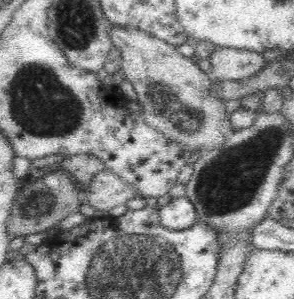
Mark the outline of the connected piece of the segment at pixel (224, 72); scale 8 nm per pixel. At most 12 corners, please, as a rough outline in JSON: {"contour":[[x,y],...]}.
{"contour":[[216,47],[214,82],[257,76],[268,65],[258,52]]}

